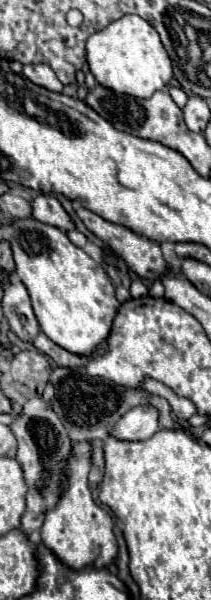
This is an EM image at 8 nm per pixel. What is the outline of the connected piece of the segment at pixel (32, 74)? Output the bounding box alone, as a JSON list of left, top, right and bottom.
[23,64,63,92]

